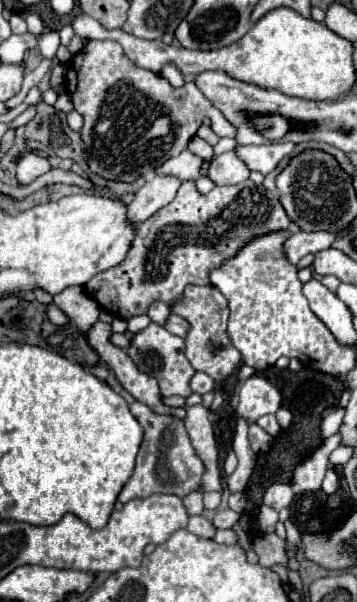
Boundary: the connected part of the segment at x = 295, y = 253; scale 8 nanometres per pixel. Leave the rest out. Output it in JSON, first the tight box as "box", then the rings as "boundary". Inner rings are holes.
{"box":[285,232,337,264],"boundary":[[[297,232],[285,242],[285,252],[291,264],[297,264],[305,254],[319,252],[331,246],[331,242],[337,238],[335,232]]]}

